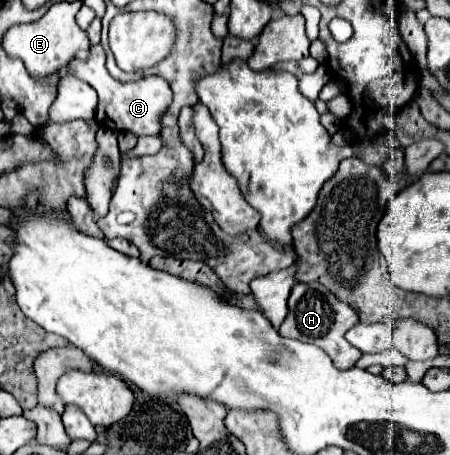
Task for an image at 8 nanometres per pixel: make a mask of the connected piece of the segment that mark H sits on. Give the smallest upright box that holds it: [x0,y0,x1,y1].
[278,282,362,368]

